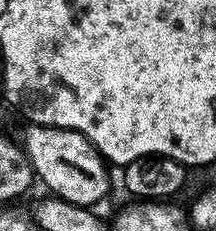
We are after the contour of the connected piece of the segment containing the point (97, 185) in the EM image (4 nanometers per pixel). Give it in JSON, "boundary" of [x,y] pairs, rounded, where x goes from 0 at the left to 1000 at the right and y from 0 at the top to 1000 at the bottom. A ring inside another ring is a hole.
{"boundary":[[[185,532],[111,545],[97,632],[144,701],[157,771],[222,814],[231,840],[338,887],[435,900],[495,844],[514,810],[505,710],[431,623],[375,576],[315,550],[213,550]]]}

